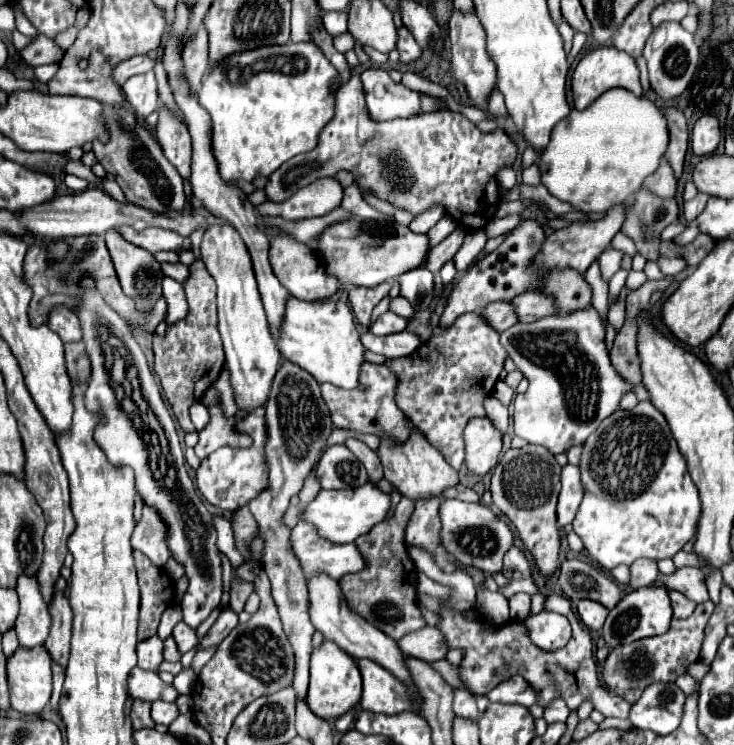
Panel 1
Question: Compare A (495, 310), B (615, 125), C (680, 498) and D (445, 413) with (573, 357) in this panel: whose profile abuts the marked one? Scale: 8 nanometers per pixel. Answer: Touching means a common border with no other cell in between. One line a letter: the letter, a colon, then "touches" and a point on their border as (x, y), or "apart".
A: touches (508, 327)
B: apart
C: touches (599, 425)
D: touches (502, 345)

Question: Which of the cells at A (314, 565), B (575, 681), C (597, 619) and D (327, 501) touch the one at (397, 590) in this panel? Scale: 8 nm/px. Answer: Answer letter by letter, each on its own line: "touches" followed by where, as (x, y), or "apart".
A: touches (363, 560)
B: touches (415, 584)
C: apart
D: touches (368, 530)

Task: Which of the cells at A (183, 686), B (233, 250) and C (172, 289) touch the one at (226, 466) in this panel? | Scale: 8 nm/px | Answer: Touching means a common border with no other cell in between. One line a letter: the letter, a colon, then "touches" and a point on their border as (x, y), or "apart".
A: apart
B: touches (251, 411)
C: apart

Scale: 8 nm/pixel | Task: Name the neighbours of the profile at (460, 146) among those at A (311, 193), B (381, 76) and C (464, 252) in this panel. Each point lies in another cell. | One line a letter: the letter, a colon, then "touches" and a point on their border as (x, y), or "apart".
A: touches (299, 189)
B: touches (368, 110)
C: touches (476, 229)

